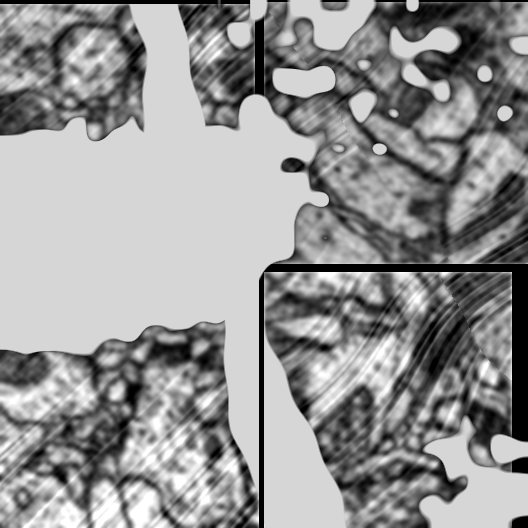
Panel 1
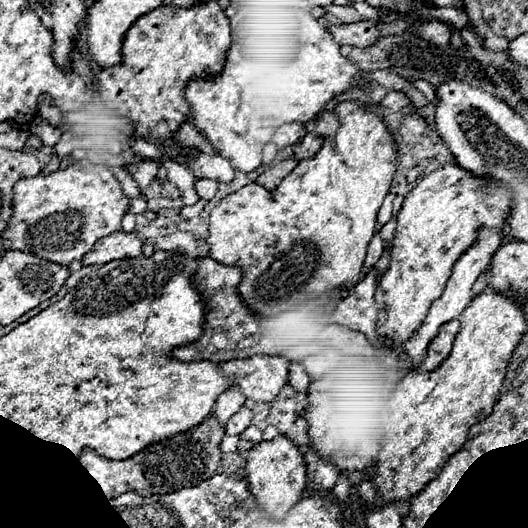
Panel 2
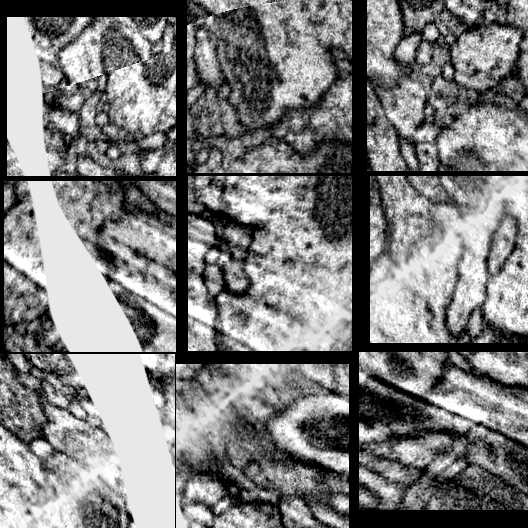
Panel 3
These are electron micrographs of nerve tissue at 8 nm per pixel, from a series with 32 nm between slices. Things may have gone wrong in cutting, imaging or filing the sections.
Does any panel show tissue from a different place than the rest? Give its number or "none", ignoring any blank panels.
none

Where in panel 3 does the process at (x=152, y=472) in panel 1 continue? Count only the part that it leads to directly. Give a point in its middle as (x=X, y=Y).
(x=25, y=247)

